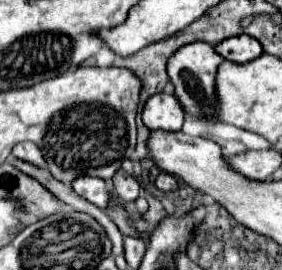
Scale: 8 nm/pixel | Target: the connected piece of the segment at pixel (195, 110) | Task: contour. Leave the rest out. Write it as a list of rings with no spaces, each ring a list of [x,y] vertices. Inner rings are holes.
[[[196,41],[196,43],[188,43],[184,47],[180,47],[170,59],[168,59],[168,77],[174,85],[176,97],[182,103],[184,111],[190,113],[192,117],[198,119],[210,119],[210,115],[214,115],[214,79],[216,79],[216,69],[224,59],[216,53],[214,47],[210,47],[204,41]]]

